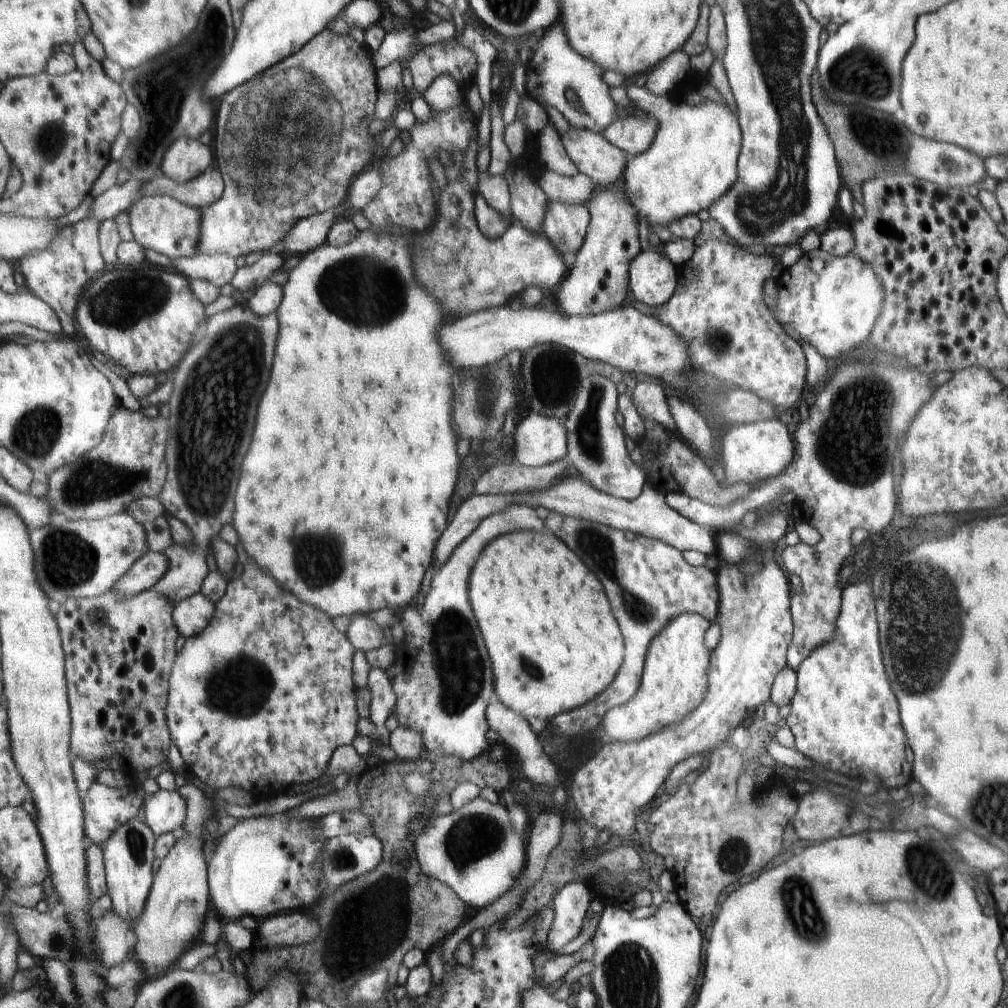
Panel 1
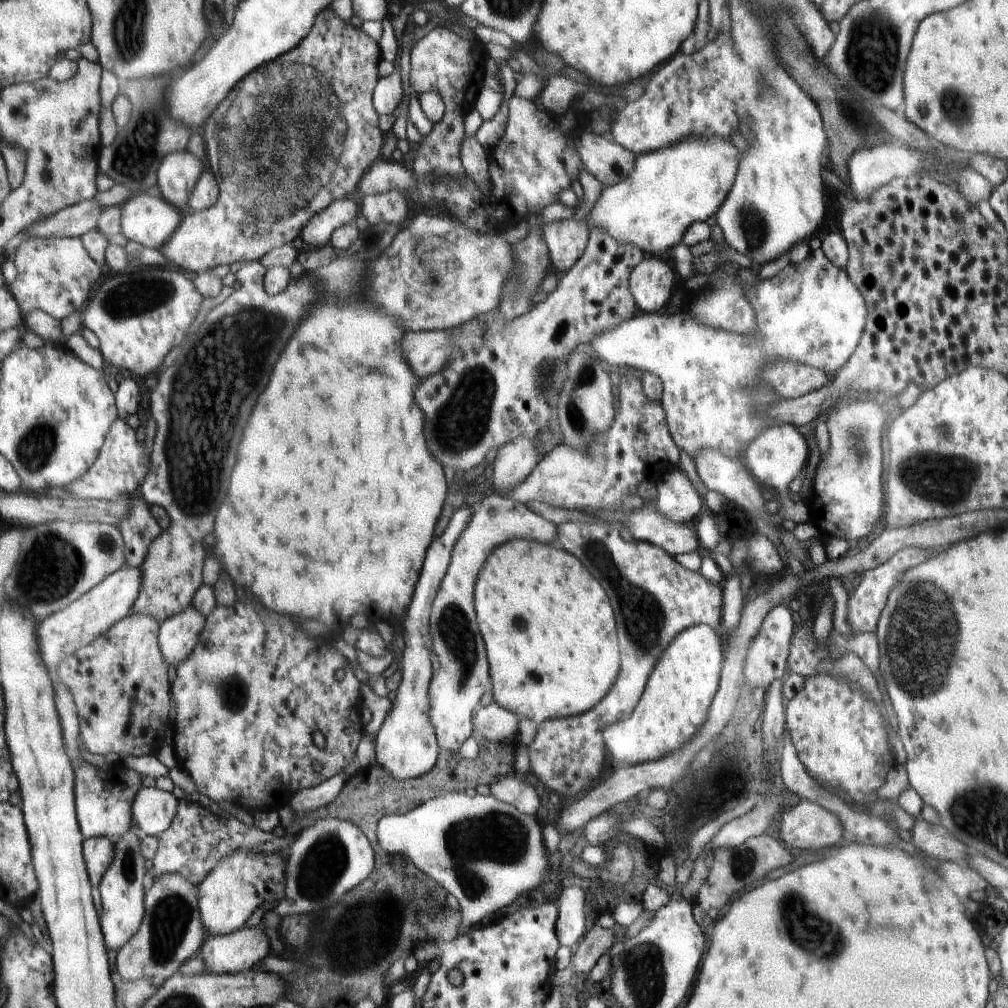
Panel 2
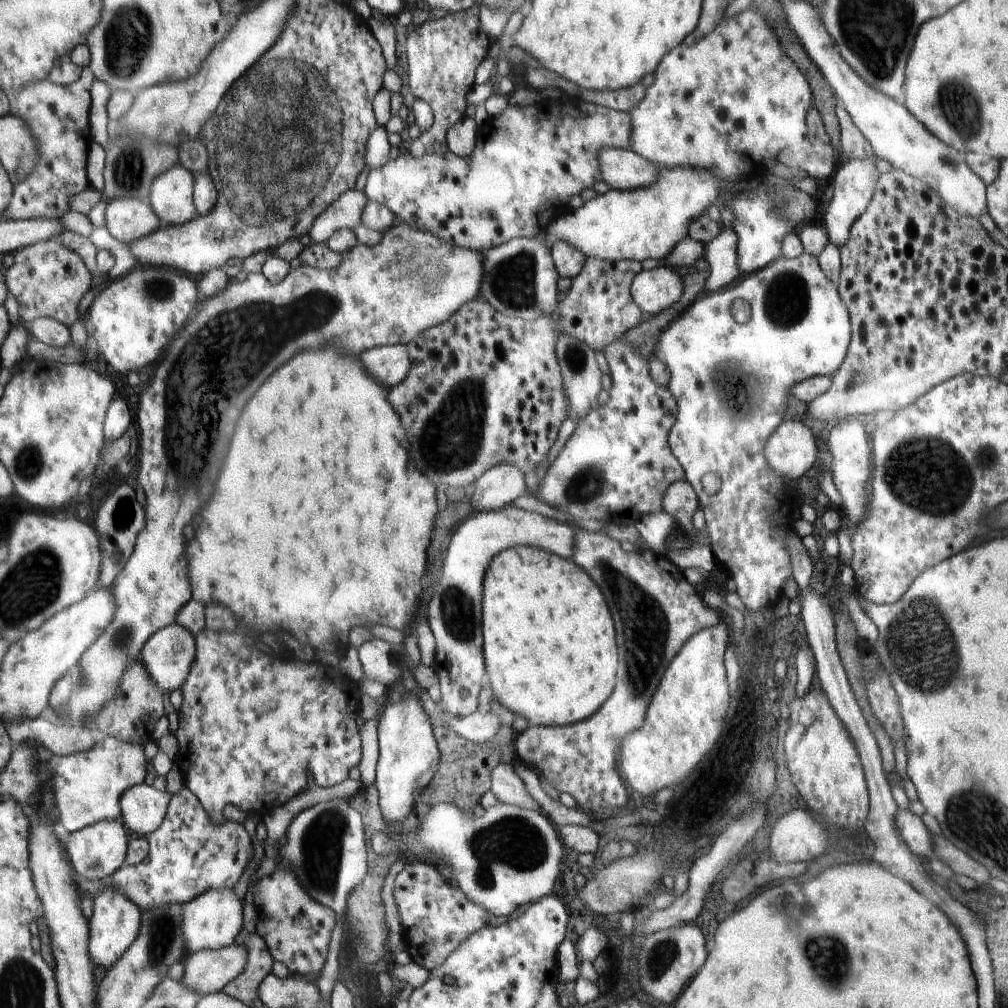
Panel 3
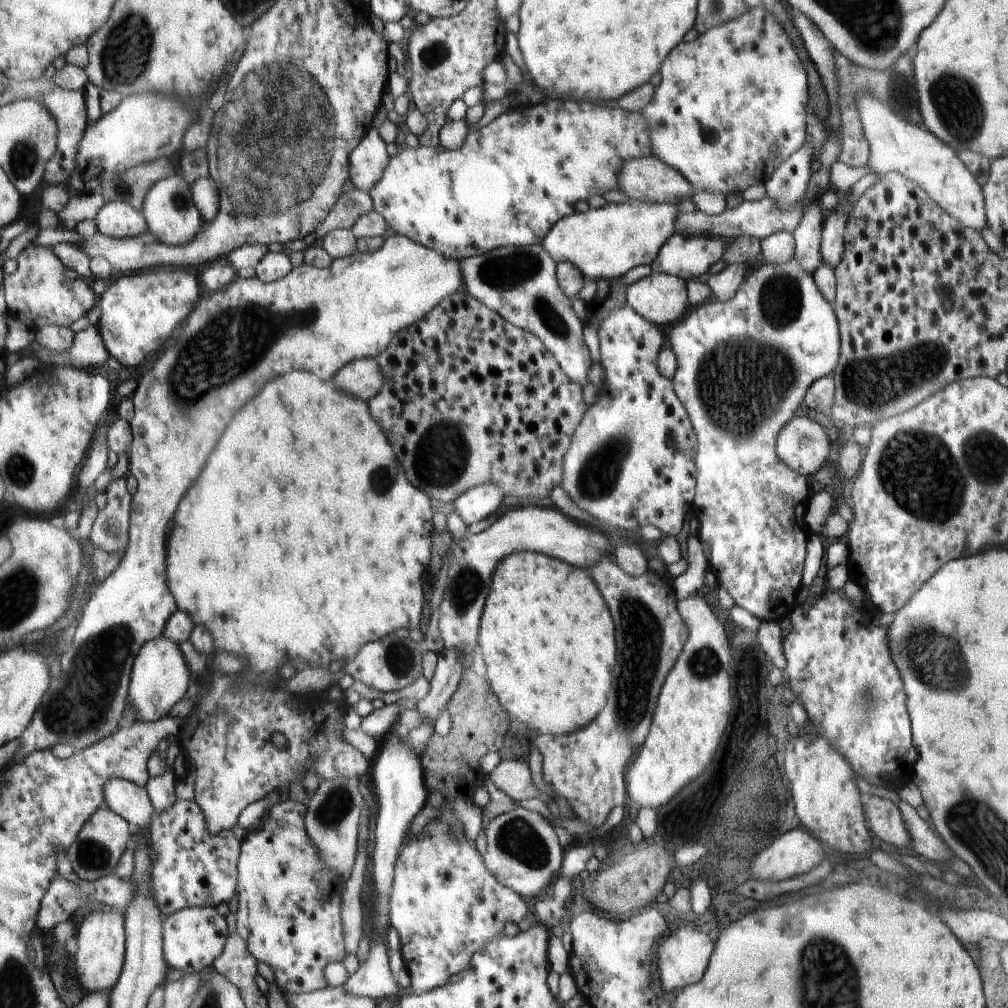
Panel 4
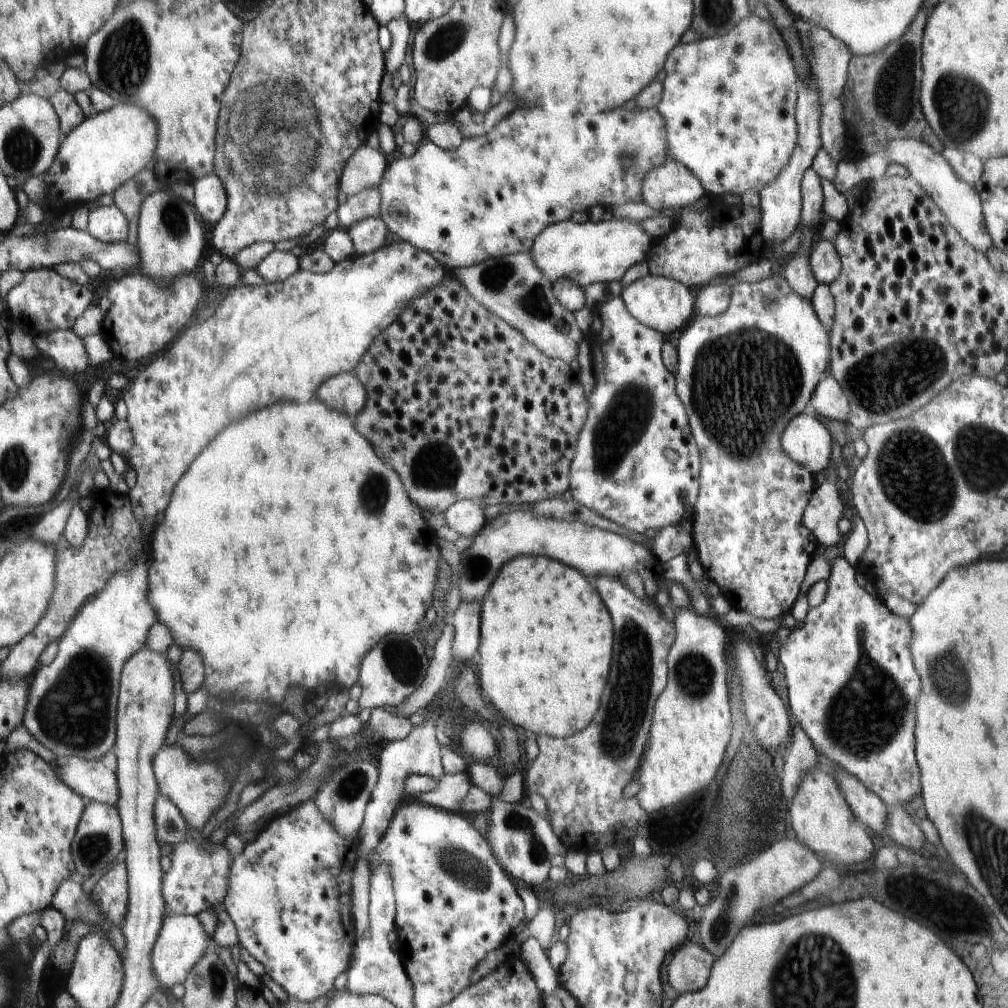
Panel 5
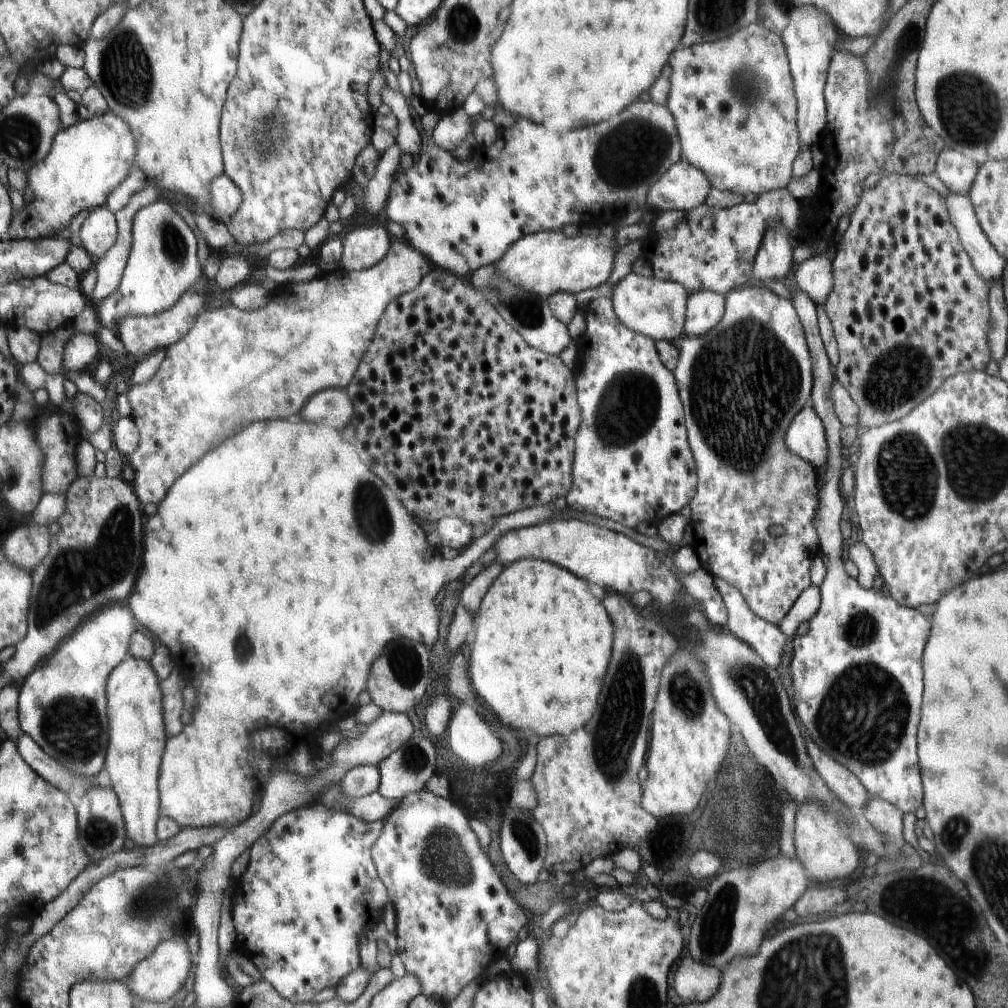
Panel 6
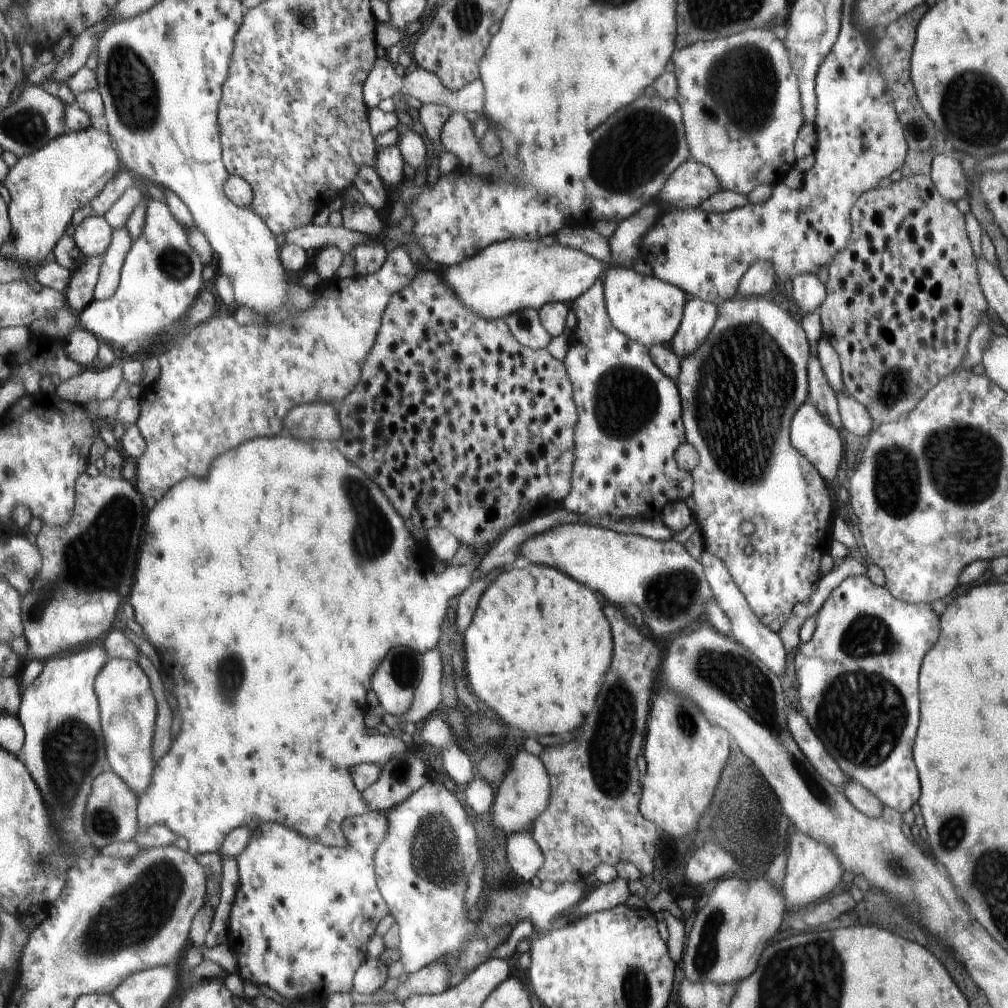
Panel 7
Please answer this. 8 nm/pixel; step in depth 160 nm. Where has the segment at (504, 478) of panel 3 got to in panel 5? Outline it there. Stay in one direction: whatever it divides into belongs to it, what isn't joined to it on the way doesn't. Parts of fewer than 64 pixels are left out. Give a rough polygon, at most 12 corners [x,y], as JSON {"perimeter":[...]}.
{"perimeter":[[458,501],[442,514],[458,536],[474,538],[488,519],[476,501]]}

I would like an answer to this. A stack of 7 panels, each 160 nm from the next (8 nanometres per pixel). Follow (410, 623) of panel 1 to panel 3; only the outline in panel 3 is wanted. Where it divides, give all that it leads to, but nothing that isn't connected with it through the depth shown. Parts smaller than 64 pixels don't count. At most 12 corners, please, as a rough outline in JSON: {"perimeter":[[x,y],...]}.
{"perimeter":[[506,506],[455,526],[427,621],[440,711],[476,710],[484,575],[532,545],[574,560],[568,524]]}

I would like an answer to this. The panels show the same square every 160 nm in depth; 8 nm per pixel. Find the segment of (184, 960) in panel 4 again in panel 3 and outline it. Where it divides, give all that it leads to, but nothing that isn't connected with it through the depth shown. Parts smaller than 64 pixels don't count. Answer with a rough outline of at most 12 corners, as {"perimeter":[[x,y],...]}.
{"perimeter":[[233,888],[183,904],[186,957],[225,949],[242,929]]}

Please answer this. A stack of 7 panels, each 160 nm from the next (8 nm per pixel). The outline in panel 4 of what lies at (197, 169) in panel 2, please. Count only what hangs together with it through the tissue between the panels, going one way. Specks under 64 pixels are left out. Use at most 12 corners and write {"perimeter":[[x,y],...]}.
{"perimeter":[[178,174],[158,181],[143,202],[150,231],[188,245],[202,226],[194,192]]}

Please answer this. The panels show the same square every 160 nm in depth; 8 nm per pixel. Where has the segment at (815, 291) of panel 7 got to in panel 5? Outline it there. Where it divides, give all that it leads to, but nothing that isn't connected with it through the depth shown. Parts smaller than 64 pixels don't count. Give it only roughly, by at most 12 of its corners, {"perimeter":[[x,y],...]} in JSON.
{"perimeter":[[819,241],[809,255],[815,279],[830,286],[842,272],[834,244]]}

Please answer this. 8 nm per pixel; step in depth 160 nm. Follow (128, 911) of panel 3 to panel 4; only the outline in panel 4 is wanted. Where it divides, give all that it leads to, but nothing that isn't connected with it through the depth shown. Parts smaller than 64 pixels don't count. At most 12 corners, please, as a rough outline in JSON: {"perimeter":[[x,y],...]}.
{"perimeter":[[94,911],[77,928],[77,977],[110,993],[126,957],[123,914]]}

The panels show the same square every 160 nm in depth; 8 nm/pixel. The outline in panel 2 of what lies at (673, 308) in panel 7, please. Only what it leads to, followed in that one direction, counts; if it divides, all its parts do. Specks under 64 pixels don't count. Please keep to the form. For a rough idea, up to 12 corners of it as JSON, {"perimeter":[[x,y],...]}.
{"perimeter":[[658,257],[631,270],[642,313],[660,312],[674,292],[672,268]]}

